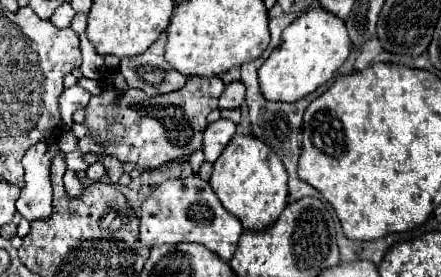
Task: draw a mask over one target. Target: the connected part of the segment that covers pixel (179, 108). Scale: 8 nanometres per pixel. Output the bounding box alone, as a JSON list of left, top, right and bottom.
[84,72,224,168]

